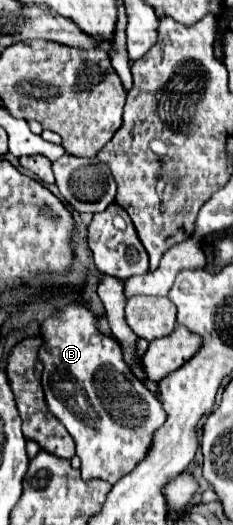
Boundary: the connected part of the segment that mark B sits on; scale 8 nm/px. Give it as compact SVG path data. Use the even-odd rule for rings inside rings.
M74 300L66 304L54 316L42 322L42 346L38 350L38 356L44 366L42 388L46 394L46 406L52 416L56 416L74 438L76 456L82 460L82 478L100 478L110 484L116 484L122 476L132 472L134 466L144 458L152 434L156 428L162 426L162 418L166 418L166 412L162 410L156 394L152 394L126 366L118 340L112 336L104 336L100 328L96 328L96 320L100 320L100 316L92 312L88 302Z

